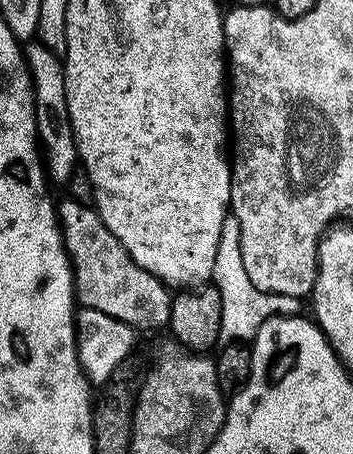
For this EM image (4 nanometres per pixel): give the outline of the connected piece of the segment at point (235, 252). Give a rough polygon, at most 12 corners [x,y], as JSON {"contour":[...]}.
{"contour":[[240,222],[222,225],[212,284],[220,346],[249,341],[302,300],[257,289],[241,258]]}

